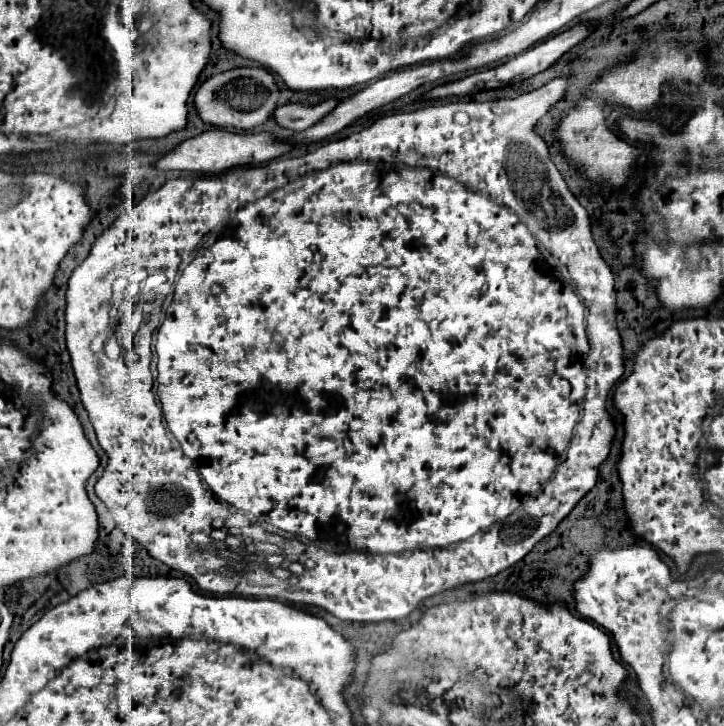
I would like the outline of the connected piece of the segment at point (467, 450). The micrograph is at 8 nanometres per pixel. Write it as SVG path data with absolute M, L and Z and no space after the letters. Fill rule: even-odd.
M557 76L557 78L553 78L549 84L545 84L543 88L525 92L525 94L521 94L521 96L517 96L517 98L511 98L511 100L453 102L453 104L443 104L443 106L427 106L427 108L421 108L421 110L405 112L405 114L385 116L385 118L375 120L371 126L363 128L361 132L355 132L350 135L349 138L343 138L343 140L328 141L329 143L323 144L323 148L321 145L319 148L307 153L303 157L280 158L284 160L273 160L273 162L267 162L265 166L261 164L261 166L231 168L231 170L225 170L225 172L221 172L221 174L193 174L193 176L187 176L187 178L167 180L159 190L147 194L139 204L135 204L135 206L129 208L123 216L119 216L119 218L115 220L115 224L113 224L109 230L105 230L105 232L97 238L97 242L93 244L89 256L87 256L87 258L75 268L75 272L71 274L71 278L69 278L69 288L67 288L67 310L65 310L65 320L67 320L67 330L65 330L65 336L67 336L67 350L69 350L69 354L71 354L71 364L73 364L73 370L75 370L75 378L77 378L77 388L80 393L81 403L89 415L90 424L93 424L93 428L95 428L95 438L97 438L97 442L99 442L99 446L101 446L101 448L97 448L97 450L107 452L105 462L101 462L100 458L99 467L86 484L86 491L90 493L93 492L93 494L99 498L99 500L92 502L96 507L98 521L99 514L111 514L115 526L119 526L117 527L117 532L122 532L123 530L127 536L131 536L131 538L137 540L141 546L145 546L147 552L149 552L155 560L167 564L169 568L173 568L173 570L177 570L177 572L183 572L183 574L191 576L191 578L197 582L199 590L207 594L215 594L215 596L267 597L299 606L319 606L319 608L325 608L327 612L331 612L333 616L337 616L337 618L341 618L341 620L357 620L357 622L381 622L381 620L401 620L401 618L407 618L407 616L419 606L419 602L423 602L423 600L429 598L429 596L441 594L441 592L445 592L445 590L455 590L455 588L459 588L459 586L463 586L463 584L469 584L469 582L479 582L479 580L483 580L483 578L495 576L495 574L499 574L501 570L513 566L513 564L519 562L541 538L545 538L551 530L555 530L555 526L573 510L573 506L595 486L597 476L599 476L599 466L601 466L601 462L609 456L609 450L611 450L611 444L616 430L614 425L614 413L609 412L607 400L609 400L611 387L618 382L617 380L619 380L624 373L621 337L617 330L617 324L615 324L616 291L614 289L614 276L611 274L609 266L605 264L605 260L601 258L601 254L599 254L595 242L593 242L591 228L589 228L589 226L591 226L589 214L587 214L587 210L577 202L577 198L573 196L573 192L567 188L563 176L559 174L559 170L557 170L555 164L551 162L551 154L549 154L547 142L545 142L543 138L539 138L539 140L533 140L533 136L529 138L529 132L531 132L531 134L537 134L535 128L537 128L539 118L543 118L543 116L549 112L549 108L551 108L553 104L557 104L557 102L565 96L567 86L569 86L569 78L567 78L567 76ZM531 202L543 202L543 214L541 214L541 216L537 217L529 209ZM227 212L231 212L231 214L229 214L229 220L227 220L225 224L217 226L217 224L221 222L221 218L223 218ZM583 316L585 316L586 321L586 334L585 330L583 330L583 326L571 326L571 322L583 322ZM111 321L115 322L114 325L116 325L116 327L111 337L105 342L104 349L94 349L91 347L93 340L100 334L100 331L105 331L106 328L110 327ZM153 335L156 338L156 358L154 354L152 355L151 351ZM152 357L154 360L158 360L157 362L153 362L153 364L155 363L157 365L158 376L156 383L150 368ZM513 510L515 510L515 532L501 532L499 526ZM319 512L335 512L335 524L333 524L333 528L331 528L331 524L327 522L327 518L321 518Z

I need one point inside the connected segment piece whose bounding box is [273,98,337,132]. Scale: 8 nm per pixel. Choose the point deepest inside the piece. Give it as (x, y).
(296, 117)

